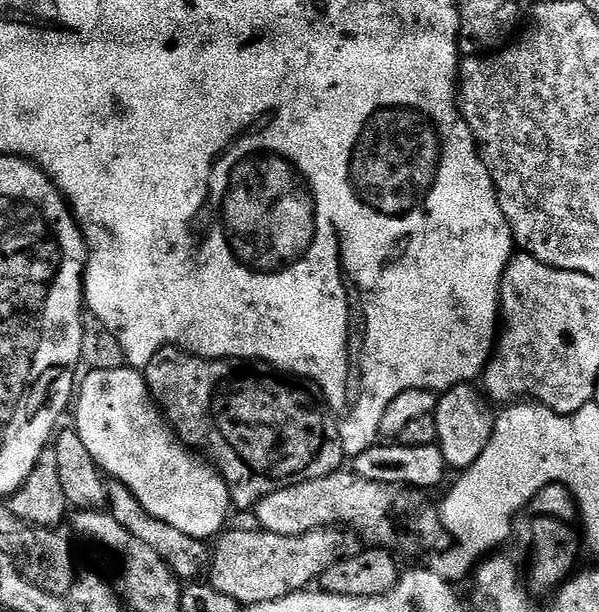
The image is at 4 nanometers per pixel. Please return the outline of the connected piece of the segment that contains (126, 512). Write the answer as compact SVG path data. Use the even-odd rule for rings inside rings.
M114 481L109 484L108 510L112 517L116 517L116 521L120 521L120 525L124 525L124 529L128 529L128 533L132 533L132 537L137 537L138 540L144 541L144 545L149 545L164 560L164 565L172 569L172 573L179 581L197 580L201 576L198 574L201 571L203 574L209 568L212 551L207 540L197 539L188 533L180 533L180 529L168 525L168 521L152 517L152 513L148 513L148 509L140 505L138 498L123 483Z

